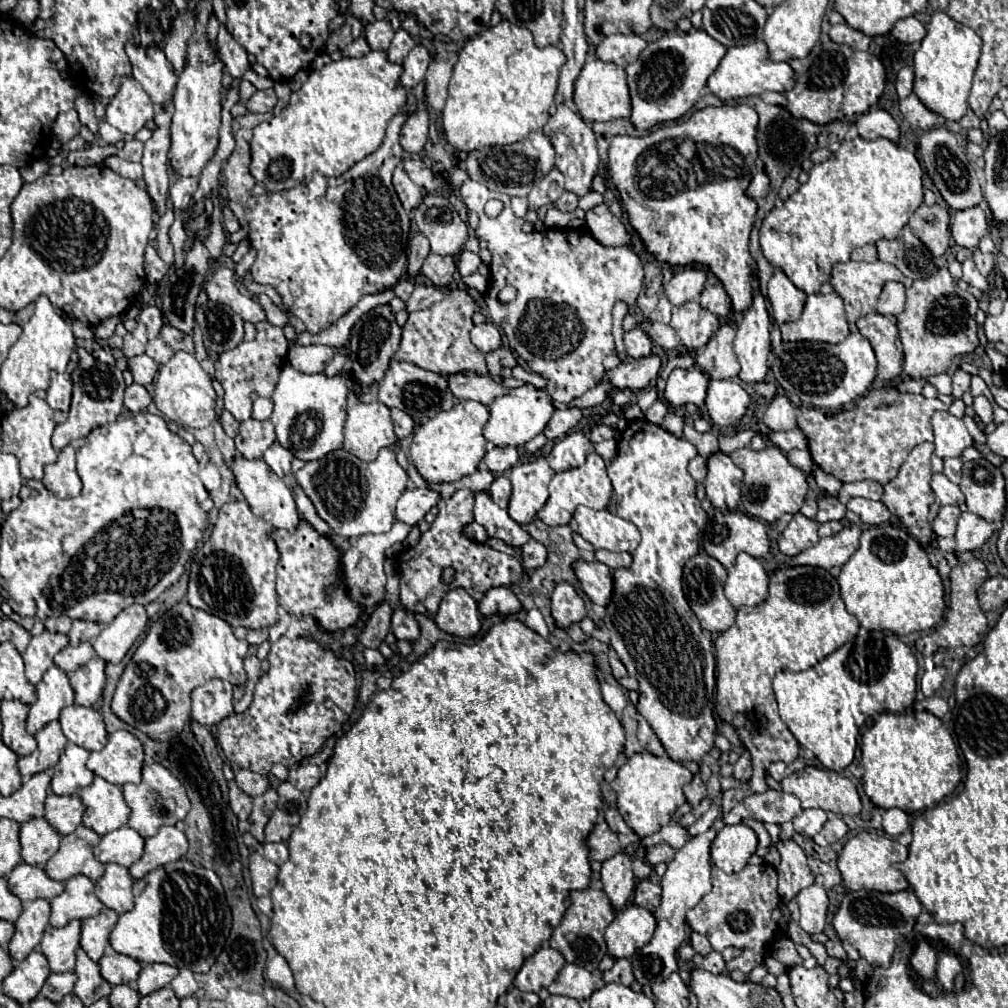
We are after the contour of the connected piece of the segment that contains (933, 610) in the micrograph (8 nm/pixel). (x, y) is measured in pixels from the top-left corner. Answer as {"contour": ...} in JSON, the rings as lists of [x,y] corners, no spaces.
{"contour":[[[891,523],[867,527],[863,531],[859,549],[841,569],[839,587],[841,587],[841,599],[845,601],[847,611],[851,615],[855,615],[859,619],[861,627],[865,627],[867,631],[889,629],[897,635],[909,635],[913,631],[931,629],[933,625],[937,625],[943,619],[945,589],[943,589],[937,569],[929,563],[925,549],[915,541],[915,537],[909,535],[909,531],[891,527]]]}

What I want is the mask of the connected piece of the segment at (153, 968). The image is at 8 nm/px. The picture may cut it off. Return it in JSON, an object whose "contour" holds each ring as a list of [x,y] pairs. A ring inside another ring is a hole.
{"contour":[[[153,963],[153,965],[145,965],[139,973],[137,979],[137,989],[141,995],[149,995],[165,985],[171,983],[171,979],[179,973],[179,969],[165,965],[165,963]]]}

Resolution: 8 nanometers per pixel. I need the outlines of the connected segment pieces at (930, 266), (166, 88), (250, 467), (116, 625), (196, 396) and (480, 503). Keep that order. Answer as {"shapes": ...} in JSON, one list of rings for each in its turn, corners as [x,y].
{"shapes":[[[[905,227],[895,241],[881,239],[877,243],[877,253],[881,261],[895,265],[909,279],[923,279],[937,271],[933,255],[909,227]]],[[[127,45],[127,55],[133,65],[133,77],[147,91],[151,101],[163,109],[169,109],[177,75],[163,51],[159,47]]],[[[237,453],[233,457],[233,461],[229,463],[229,469],[235,475],[237,487],[243,491],[247,503],[251,505],[251,511],[257,517],[263,517],[265,521],[269,521],[273,527],[277,529],[295,529],[299,523],[299,513],[295,507],[295,499],[291,489],[283,483],[283,479],[279,481],[279,477],[275,473],[271,473],[269,465],[263,459],[255,459],[255,461],[247,461],[241,453]]],[[[135,603],[123,609],[109,625],[103,627],[99,637],[93,641],[97,655],[109,663],[121,663],[137,637],[147,629],[145,607]]],[[[177,351],[165,365],[159,367],[159,377],[155,385],[155,405],[157,409],[183,429],[203,429],[215,421],[215,389],[211,377],[201,369],[191,353]]],[[[487,491],[475,493],[475,521],[485,527],[489,537],[497,537],[513,547],[521,547],[531,539],[531,535],[517,521],[513,521],[507,511],[501,511],[491,501]]]]}

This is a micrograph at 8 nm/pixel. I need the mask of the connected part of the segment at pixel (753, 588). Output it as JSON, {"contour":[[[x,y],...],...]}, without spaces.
{"contour":[[[739,553],[737,563],[729,569],[729,579],[725,583],[725,597],[733,607],[755,607],[767,599],[767,573],[761,563],[747,555]]]}

